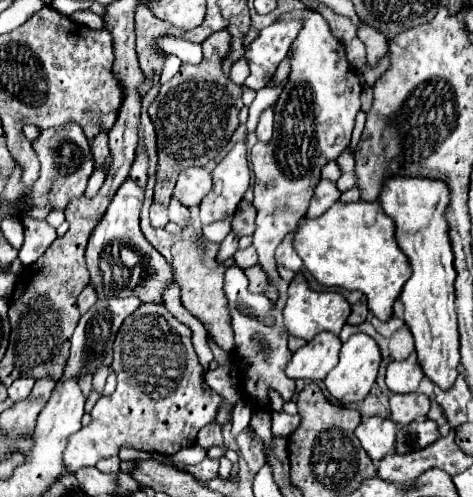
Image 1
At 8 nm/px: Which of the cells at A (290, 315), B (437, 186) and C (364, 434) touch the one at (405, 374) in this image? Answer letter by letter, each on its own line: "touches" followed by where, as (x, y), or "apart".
A: apart
B: touches (419, 363)
C: apart

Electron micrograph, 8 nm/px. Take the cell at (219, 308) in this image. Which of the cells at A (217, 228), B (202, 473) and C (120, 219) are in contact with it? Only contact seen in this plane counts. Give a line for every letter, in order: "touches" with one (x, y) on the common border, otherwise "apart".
A: touches (211, 241)
B: apart
C: touches (172, 273)

